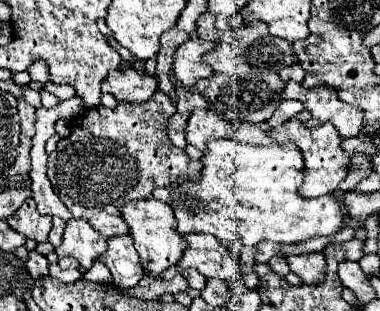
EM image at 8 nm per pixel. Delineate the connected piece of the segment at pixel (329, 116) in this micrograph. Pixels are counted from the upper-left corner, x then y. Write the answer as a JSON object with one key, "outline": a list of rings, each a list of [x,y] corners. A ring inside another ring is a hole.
{"outline":[[[316,86],[306,90],[304,108],[312,112],[312,118],[306,122],[308,126],[332,122],[342,138],[358,136],[362,130],[364,112],[359,107],[346,104],[338,98],[334,88]]]}

